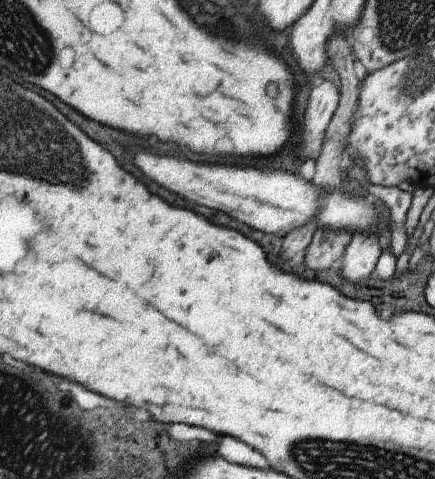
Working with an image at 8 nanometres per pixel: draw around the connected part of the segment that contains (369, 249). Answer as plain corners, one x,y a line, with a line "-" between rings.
355,233
337,264
340,277
352,284
364,284
375,273
381,254
378,235

